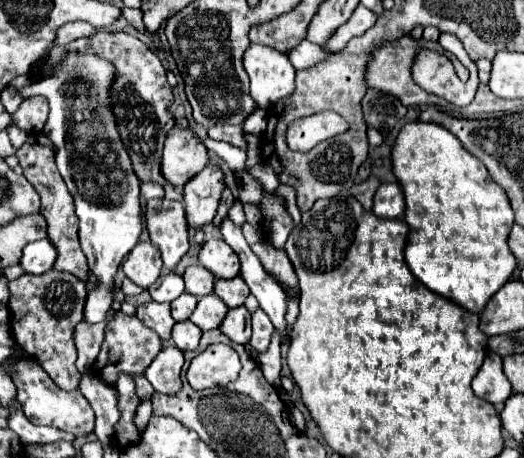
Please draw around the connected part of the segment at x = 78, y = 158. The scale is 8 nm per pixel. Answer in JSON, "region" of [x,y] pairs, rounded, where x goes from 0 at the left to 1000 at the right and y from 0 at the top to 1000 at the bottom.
{"region":[[[134,120],[126,142],[92,172],[69,181],[80,186],[80,203],[95,229],[95,264],[88,264],[84,290],[111,321],[107,360],[122,386],[134,426],[145,443],[145,469],[153,478],[153,535],[168,566],[172,596],[183,605],[183,627],[168,640],[160,670],[160,701],[183,710],[206,701],[214,666],[218,605],[237,561],[263,531],[271,504],[267,478],[267,400],[248,369],[244,334],[218,282],[218,255],[210,255],[210,221],[202,221],[202,194],[218,168],[218,146],[191,124]]]}

